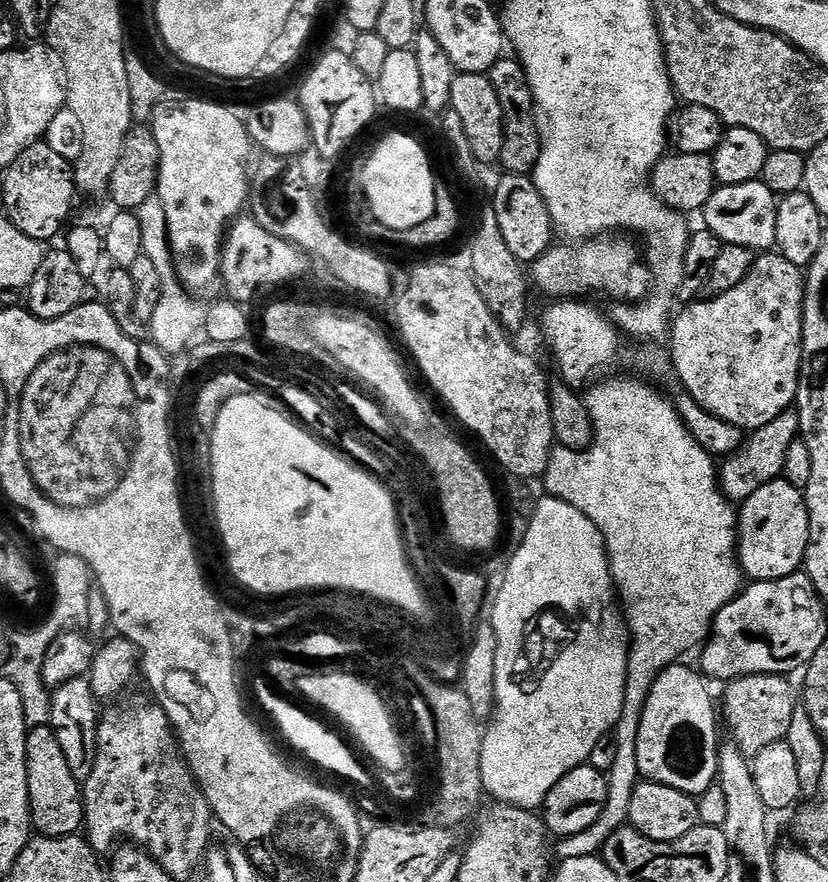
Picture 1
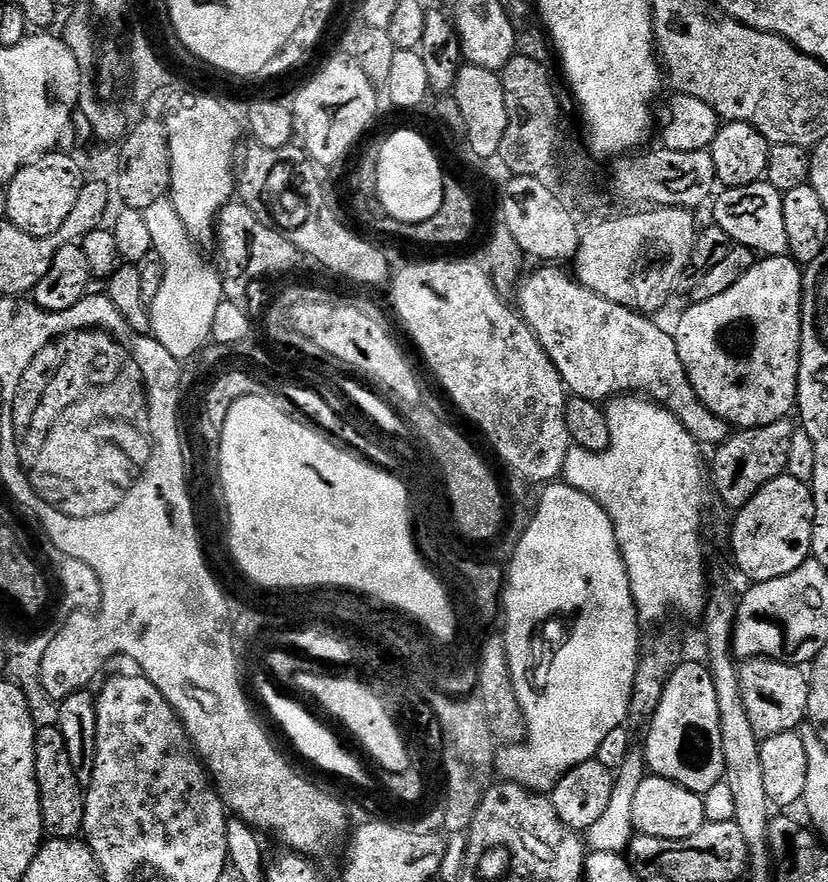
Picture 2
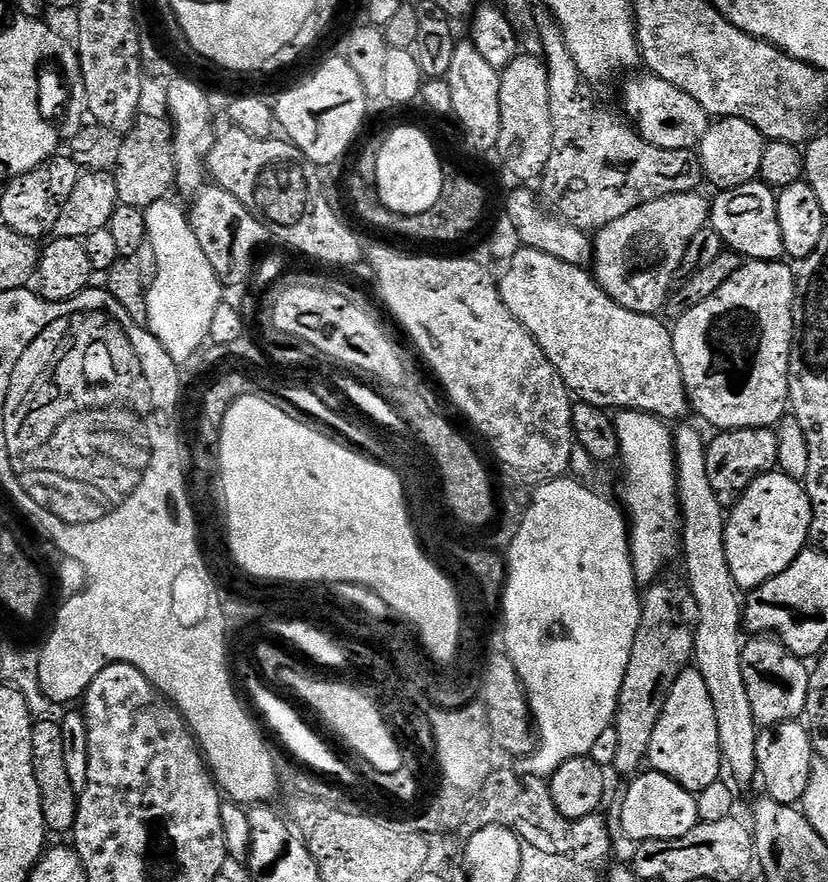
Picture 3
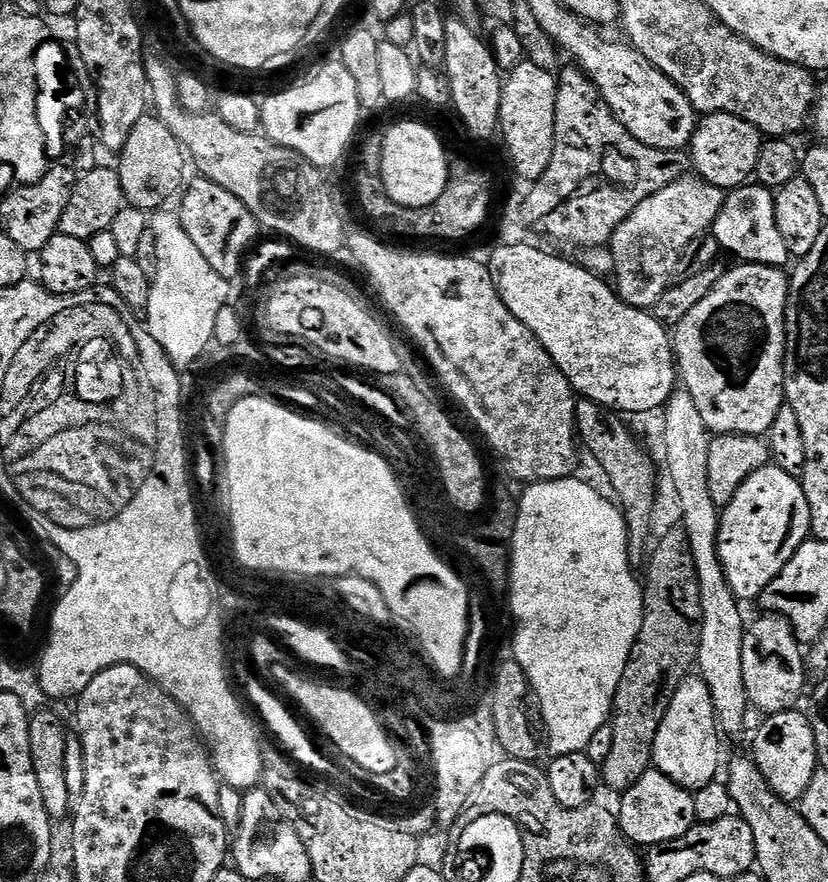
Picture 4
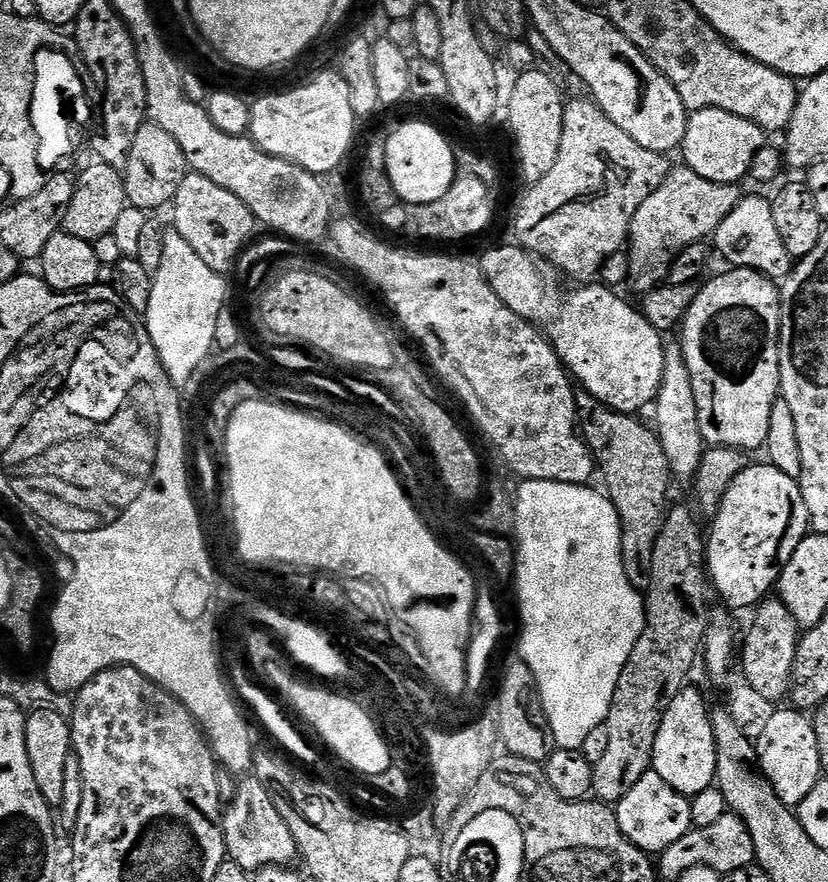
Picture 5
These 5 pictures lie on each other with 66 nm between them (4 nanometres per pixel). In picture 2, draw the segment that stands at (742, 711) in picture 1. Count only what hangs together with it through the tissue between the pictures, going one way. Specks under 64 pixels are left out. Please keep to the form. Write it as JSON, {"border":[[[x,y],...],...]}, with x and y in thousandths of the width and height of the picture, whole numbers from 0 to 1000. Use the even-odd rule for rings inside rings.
{"border":[[[919,746],[902,749],[893,759],[893,764],[901,814],[906,816],[914,836],[944,832],[967,824],[965,821],[976,811],[976,773],[972,763],[963,754]]]}

